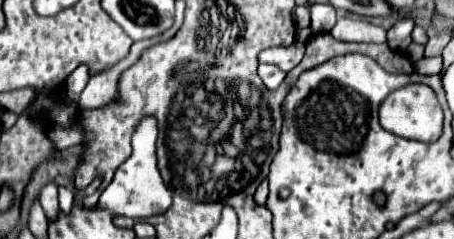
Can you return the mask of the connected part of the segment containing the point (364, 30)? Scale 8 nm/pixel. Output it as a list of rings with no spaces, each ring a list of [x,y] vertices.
[[[339,18],[335,28],[329,32],[335,40],[341,42],[385,42],[385,30],[357,18]]]

